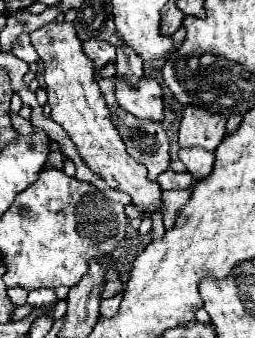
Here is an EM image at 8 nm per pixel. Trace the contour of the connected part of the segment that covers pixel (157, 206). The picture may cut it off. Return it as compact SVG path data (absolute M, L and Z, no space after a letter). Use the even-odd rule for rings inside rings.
M51 21L31 33L31 43L45 65L45 85L49 95L47 103L51 105L51 119L69 133L87 167L97 173L109 187L127 193L133 205L145 217L151 217L153 213L159 213L163 217L163 189L159 187L159 183L147 179L145 165L127 155L123 139L119 137L119 131L111 121L111 111L107 109L105 95L95 83L95 65L81 49L75 25Z

